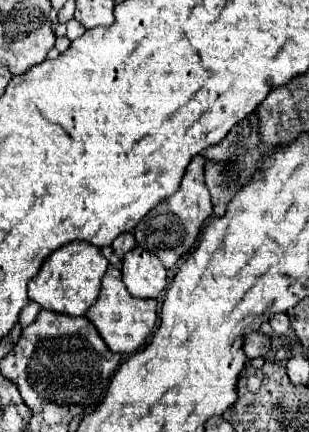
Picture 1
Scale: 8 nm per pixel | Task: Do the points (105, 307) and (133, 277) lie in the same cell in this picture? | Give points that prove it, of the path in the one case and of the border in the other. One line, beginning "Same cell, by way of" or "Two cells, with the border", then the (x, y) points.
Two cells, with the border (121, 269), (122, 280), (124, 281), (124, 284), (126, 285), (128, 292), (130, 292), (132, 296), (135, 296), (136, 298), (157, 299)

